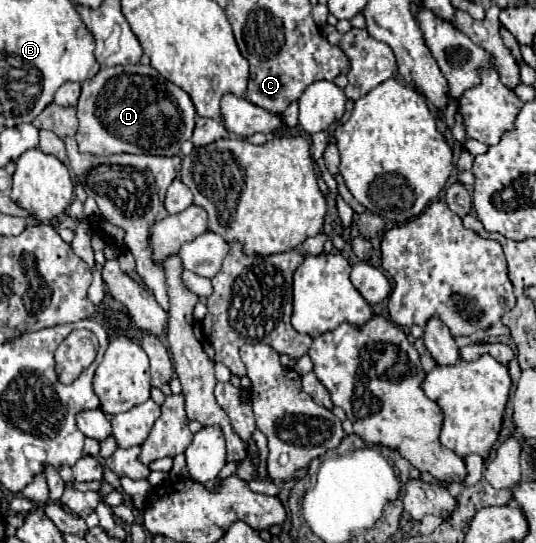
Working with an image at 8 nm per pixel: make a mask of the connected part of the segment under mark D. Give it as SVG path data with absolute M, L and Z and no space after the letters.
M110 66L82 82L82 94L78 100L78 132L76 142L80 152L92 156L110 154L154 154L174 156L180 154L180 146L190 140L194 130L196 110L190 96L164 80L152 66Z

